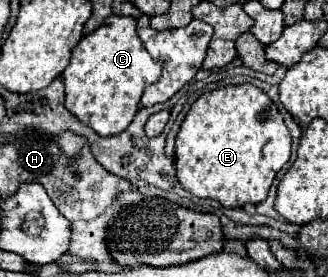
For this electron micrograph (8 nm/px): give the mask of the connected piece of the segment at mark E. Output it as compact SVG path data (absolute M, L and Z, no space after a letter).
M240 84L240 86L224 86L224 88L218 88L218 90L212 90L212 92L206 92L202 94L190 108L190 112L186 114L182 126L180 126L180 132L178 132L178 138L176 138L176 172L178 172L178 182L182 184L184 190L192 192L194 196L198 198L212 198L212 200L218 200L224 208L242 208L244 204L260 204L266 200L268 196L268 190L276 178L276 174L284 168L284 164L290 160L290 146L292 146L292 138L290 138L290 130L286 128L284 120L282 120L282 114L278 112L276 104L260 90L256 88L254 84Z

